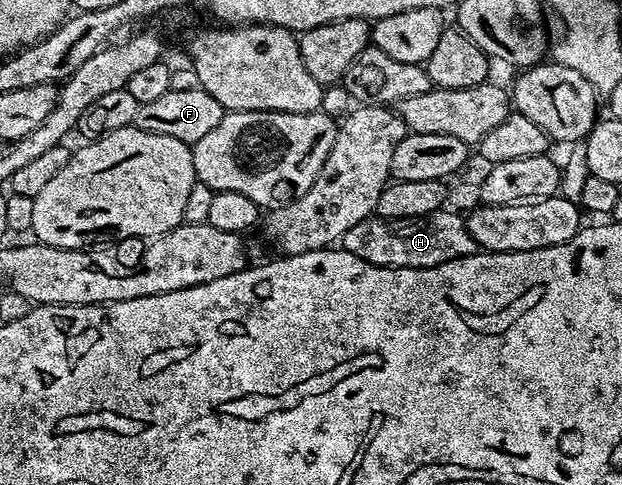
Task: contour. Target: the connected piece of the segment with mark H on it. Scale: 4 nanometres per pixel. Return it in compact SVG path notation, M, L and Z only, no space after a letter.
M442 210L432 212L419 218L407 218L406 220L382 220L380 218L370 218L363 222L355 222L347 234L343 234L339 244L342 249L359 258L363 262L374 264L380 268L430 268L439 266L443 262L451 262L460 256L470 256L479 251L475 238L471 236L471 230L467 230L465 225L465 216Z

